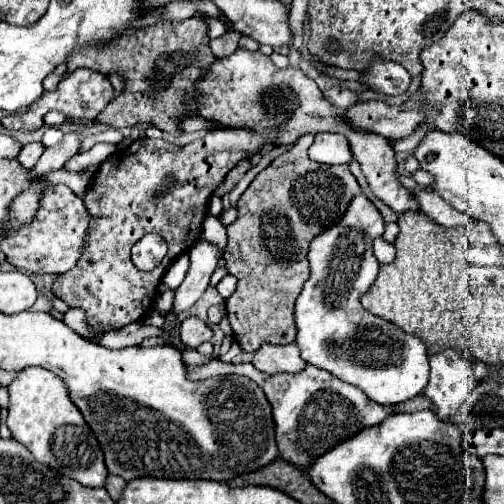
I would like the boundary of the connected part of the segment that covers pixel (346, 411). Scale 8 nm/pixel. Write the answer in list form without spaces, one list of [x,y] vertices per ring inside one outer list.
[[[210,359],[204,365],[186,365],[186,375],[192,381],[218,375],[244,375],[260,385],[272,405],[272,415],[276,417],[276,441],[280,445],[280,457],[292,461],[292,465],[302,471],[306,471],[306,467],[318,455],[332,449],[332,445],[348,439],[352,433],[358,433],[364,427],[378,425],[380,421],[384,421],[384,417],[394,413],[392,409],[368,399],[358,387],[348,385],[332,373],[322,371],[314,365],[306,365],[306,369],[296,375],[268,375],[258,371],[252,363],[234,365],[222,363],[220,359]]]

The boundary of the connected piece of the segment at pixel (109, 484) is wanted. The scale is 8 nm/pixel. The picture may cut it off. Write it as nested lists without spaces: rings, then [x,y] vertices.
[[[108,475],[108,477],[106,477],[106,483],[104,483],[104,489],[108,491],[108,495],[110,495],[112,499],[118,499],[120,493],[122,493],[122,489],[124,489],[124,485],[126,485],[124,479],[114,477],[114,475]]]

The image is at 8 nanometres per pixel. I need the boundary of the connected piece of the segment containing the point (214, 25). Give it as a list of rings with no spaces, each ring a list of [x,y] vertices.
[[[202,15],[204,21],[208,21],[208,39],[216,39],[224,33],[224,25],[216,19],[216,17],[210,17],[210,15]]]

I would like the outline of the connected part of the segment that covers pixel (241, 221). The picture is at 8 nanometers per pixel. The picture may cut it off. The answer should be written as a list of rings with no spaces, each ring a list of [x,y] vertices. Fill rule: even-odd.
[[[304,135],[298,139],[294,149],[282,153],[278,159],[272,161],[270,167],[266,167],[258,177],[248,185],[248,189],[238,199],[238,219],[228,227],[228,247],[224,253],[226,269],[230,275],[238,279],[236,291],[226,301],[228,307],[228,321],[234,331],[234,341],[248,353],[254,353],[262,343],[294,343],[296,341],[296,323],[294,323],[294,303],[300,295],[304,283],[308,281],[308,245],[310,241],[322,233],[328,225],[334,225],[344,209],[348,207],[348,201],[360,193],[360,185],[356,183],[354,175],[350,173],[348,165],[322,165],[308,157],[308,147],[312,145],[314,135]],[[264,217],[272,217],[274,227],[274,243],[276,251],[268,249],[268,239],[272,237],[268,225],[264,231]]]

